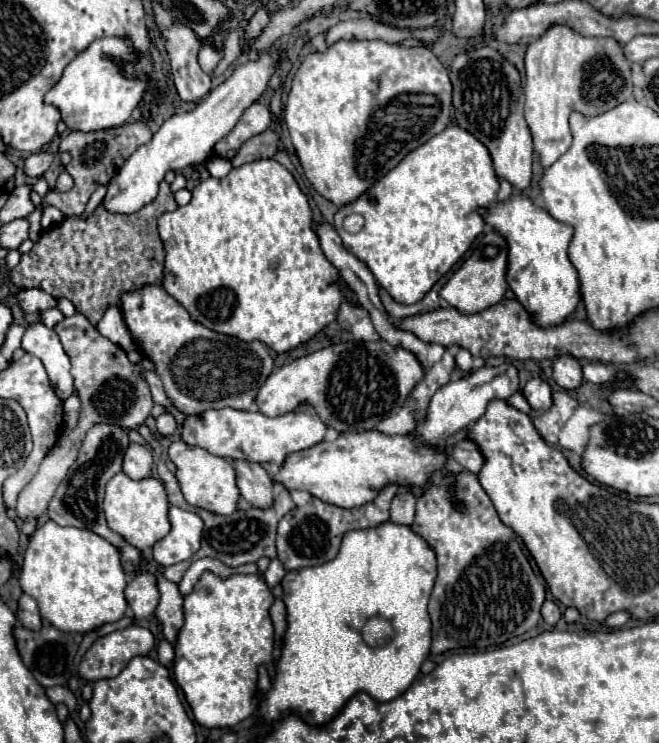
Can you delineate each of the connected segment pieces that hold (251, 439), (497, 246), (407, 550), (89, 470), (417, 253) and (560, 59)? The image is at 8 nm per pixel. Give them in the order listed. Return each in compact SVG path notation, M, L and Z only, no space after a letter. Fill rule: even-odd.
M299 404L299 410L287 412L277 418L269 418L261 412L241 412L235 408L205 410L199 416L187 416L183 422L181 438L191 446L201 446L215 456L249 460L249 462L275 462L281 464L287 454L307 450L323 442L327 432L325 422L319 418L313 406Z
M487 230L481 238L477 248L471 252L471 256L461 264L459 270L453 272L453 276L447 280L447 284L441 288L439 296L453 308L457 308L463 314L477 314L493 304L497 304L505 290L507 290L507 244L497 236L497 232Z
M391 520L375 526L375 528L363 528L363 530L349 530L343 534L341 540L341 548L337 552L337 556L331 562L325 562L321 566L311 566L311 568L301 568L301 570L291 570L285 574L281 586L283 586L283 602L287 606L287 630L283 634L283 648L281 648L281 658L275 662L275 676L271 678L265 666L259 666L259 682L257 682L257 692L255 698L259 700L259 720L265 726L271 726L273 722L281 720L283 714L295 714L301 720L305 720L309 726L323 726L329 720L333 720L341 708L345 706L345 702L357 694L357 692L367 692L373 700L377 702L389 702L397 696L401 696L401 692L405 692L405 688L409 688L409 684L415 680L415 676L419 674L419 668L423 664L423 660L429 656L429 646L431 646L431 620L427 614L427 602L429 602L429 594L433 590L433 582L437 576L437 562L435 562L435 552L431 550L431 546L419 536L415 534L409 526L403 524L395 524ZM373 616L381 616L385 620L391 622L391 626L395 628L395 638L387 648L371 648L363 642L361 638L361 628L363 624L373 618Z
M95 424L95 426L91 426L91 430L87 430L87 434L85 434L85 438L81 442L79 456L77 456L75 464L69 468L65 480L59 484L53 500L49 502L49 512L47 514L59 526L87 528L87 530L103 536L105 540L109 540L113 546L125 544L125 552L121 552L123 568L129 570L129 572L135 572L137 568L133 568L133 560L143 562L141 552L137 548L133 548L131 544L127 544L121 536L111 532L107 522L105 522L105 514L103 514L105 486L117 472L121 472L123 456L125 456L125 450L129 448L129 444L131 442L127 438L127 430L123 430L121 426L113 426L113 424Z
M447 126L423 146L409 152L391 172L377 180L357 200L345 204L335 214L335 230L343 246L373 272L381 288L399 304L419 302L431 286L445 276L481 234L485 222L479 216L481 206L491 206L497 198L499 180L493 172L489 150L459 126Z
M565 24L549 26L525 52L525 120L543 168L553 164L569 148L569 114L573 110L589 116L607 112L629 100L631 92L631 62L625 60L617 40L581 36Z

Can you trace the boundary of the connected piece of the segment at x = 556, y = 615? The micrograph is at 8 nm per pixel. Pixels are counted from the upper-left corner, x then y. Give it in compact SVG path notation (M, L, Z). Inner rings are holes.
M547 600L547 602L543 604L543 608L541 608L541 616L543 616L543 620L545 620L547 624L555 626L557 620L561 618L561 610L559 610L559 606L557 606L553 600Z

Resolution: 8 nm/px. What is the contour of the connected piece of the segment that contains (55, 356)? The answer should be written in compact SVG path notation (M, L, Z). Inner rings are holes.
M41 322L29 324L25 328L21 348L37 356L43 362L55 394L61 400L67 400L73 394L73 376L69 370L71 364L69 364L69 356L65 354L55 330L51 330Z

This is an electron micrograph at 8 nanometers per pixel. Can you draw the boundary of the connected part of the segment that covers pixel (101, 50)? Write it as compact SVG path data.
M101 38L95 40L85 52L77 54L77 58L65 68L63 78L53 86L45 102L53 104L61 120L67 124L69 130L77 132L97 132L107 128L117 128L127 122L131 112L139 106L145 94L145 80L137 78L123 78L119 74L117 64L111 58L103 58L105 54L121 60L133 60L137 54L133 52L129 38Z

